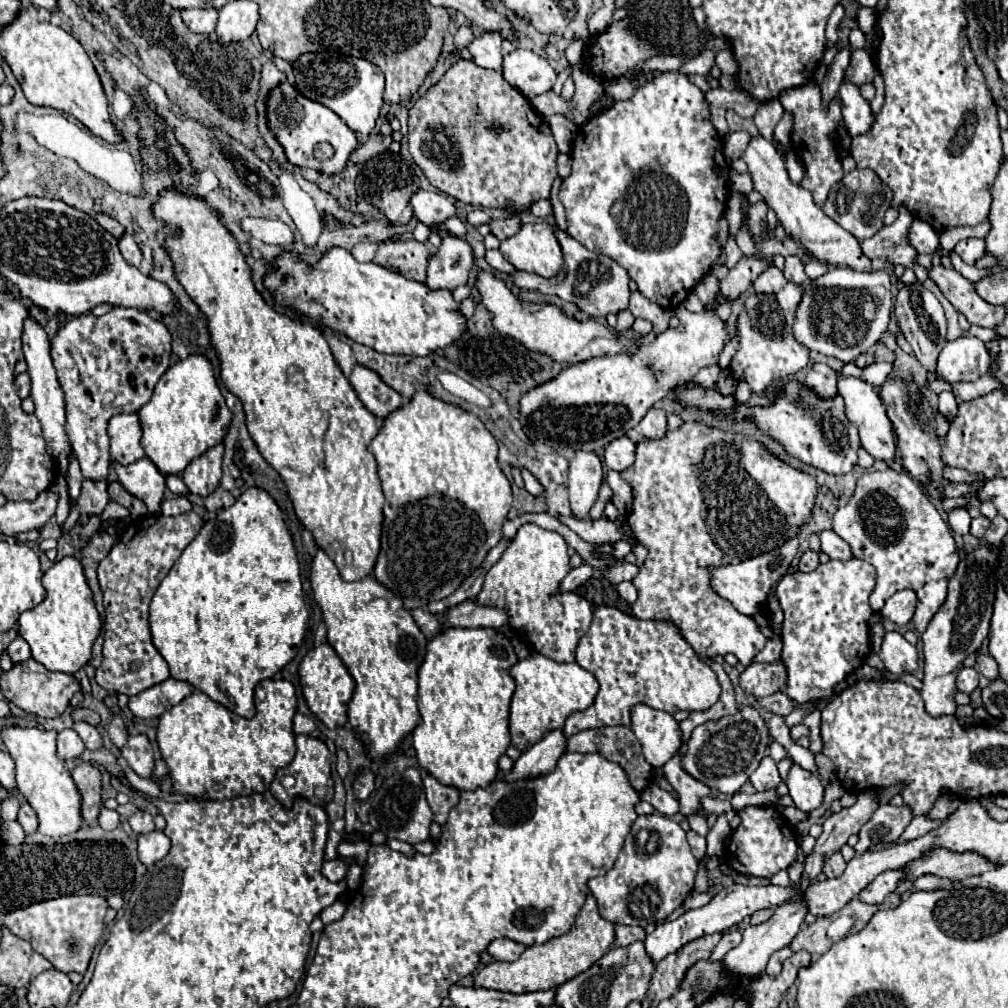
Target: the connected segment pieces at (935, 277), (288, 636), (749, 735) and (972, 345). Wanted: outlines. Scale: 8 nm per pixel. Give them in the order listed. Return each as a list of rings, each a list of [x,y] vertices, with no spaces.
[[[941,264],[931,268],[929,278],[939,286],[939,290],[945,294],[945,298],[967,316],[971,324],[995,328],[1005,320],[1005,306],[993,306],[985,302],[973,288],[973,284],[963,278],[953,268],[943,268]]]
[[[247,488],[231,508],[221,508],[203,524],[201,532],[161,580],[149,606],[153,644],[167,660],[171,676],[193,684],[211,700],[243,718],[255,716],[253,688],[261,680],[273,678],[275,672],[295,658],[307,630],[307,618],[291,534],[283,522],[281,508],[261,488]]]
[[[753,706],[739,708],[737,714],[723,716],[715,722],[705,722],[693,730],[689,748],[683,760],[683,768],[709,788],[717,788],[723,794],[735,794],[753,774],[769,748],[769,728]]]
[[[961,336],[945,342],[937,356],[937,376],[945,382],[975,382],[991,366],[985,344],[975,336]]]

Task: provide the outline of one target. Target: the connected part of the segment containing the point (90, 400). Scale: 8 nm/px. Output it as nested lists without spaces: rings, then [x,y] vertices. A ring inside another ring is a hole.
[[[115,306],[111,312],[103,316],[83,314],[71,316],[55,336],[51,338],[51,360],[57,370],[57,380],[65,392],[65,412],[67,424],[65,432],[69,436],[71,448],[81,464],[81,472],[85,478],[107,478],[109,472],[109,436],[107,436],[107,422],[113,414],[125,412],[139,412],[153,394],[153,386],[163,376],[163,372],[171,364],[171,334],[167,326],[153,318],[147,312],[137,308],[123,308]]]

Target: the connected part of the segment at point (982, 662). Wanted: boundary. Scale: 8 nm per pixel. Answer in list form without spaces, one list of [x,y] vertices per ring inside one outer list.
[[[979,654],[977,656],[977,668],[983,676],[987,676],[989,680],[995,680],[999,676],[997,672],[997,662],[993,660],[993,656],[985,656],[985,654]]]

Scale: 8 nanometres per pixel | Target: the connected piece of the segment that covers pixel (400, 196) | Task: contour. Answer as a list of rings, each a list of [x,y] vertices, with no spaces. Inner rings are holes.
[[[387,150],[383,154],[371,158],[363,166],[359,166],[359,176],[355,180],[355,186],[357,186],[357,194],[363,200],[367,200],[369,204],[373,204],[375,208],[379,208],[393,224],[407,224],[413,218],[409,198],[421,188],[421,182],[413,170],[413,166],[409,162],[405,162],[399,154],[393,154]]]

